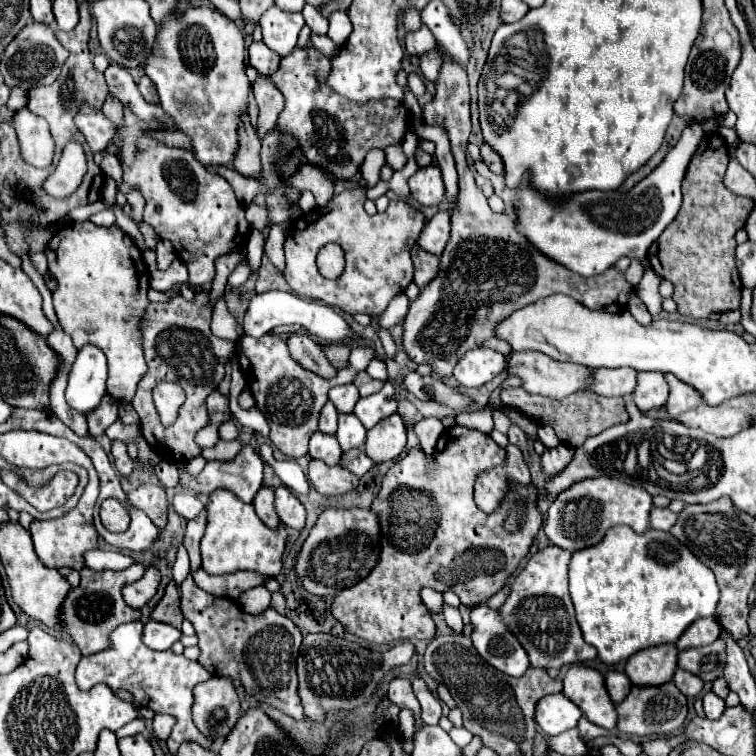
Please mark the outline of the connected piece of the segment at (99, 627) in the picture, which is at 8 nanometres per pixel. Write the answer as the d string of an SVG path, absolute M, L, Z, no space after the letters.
M135 563L123 571L91 571L89 567L83 567L81 571L81 583L73 589L69 589L67 599L61 603L59 613L59 625L69 633L69 637L75 641L75 645L81 649L83 655L93 655L109 647L109 633L119 625L127 621L137 621L141 613L133 607L129 607L121 595L121 589L127 583L133 583L143 577L147 571L145 563Z

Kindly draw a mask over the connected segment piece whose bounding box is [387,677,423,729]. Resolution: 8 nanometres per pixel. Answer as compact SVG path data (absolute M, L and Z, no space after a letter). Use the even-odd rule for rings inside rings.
M399 677L395 681L391 681L389 691L387 691L389 699L393 703L397 703L399 707L411 707L411 711L415 711L415 721L417 721L417 729L423 725L423 721L419 719L419 701L415 699L415 693L411 689L411 681L405 677Z

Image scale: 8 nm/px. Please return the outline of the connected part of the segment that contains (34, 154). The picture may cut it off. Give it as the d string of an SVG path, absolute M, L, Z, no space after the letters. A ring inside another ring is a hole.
M23 107L15 113L13 127L19 137L23 159L33 167L49 167L55 153L55 141L49 133L47 121Z

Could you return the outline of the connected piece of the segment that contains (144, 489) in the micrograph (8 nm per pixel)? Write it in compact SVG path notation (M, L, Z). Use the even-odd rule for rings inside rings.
M143 483L137 489L127 493L127 501L131 507L145 511L153 525L163 531L167 525L167 495L165 495L165 487L155 485L155 483Z

